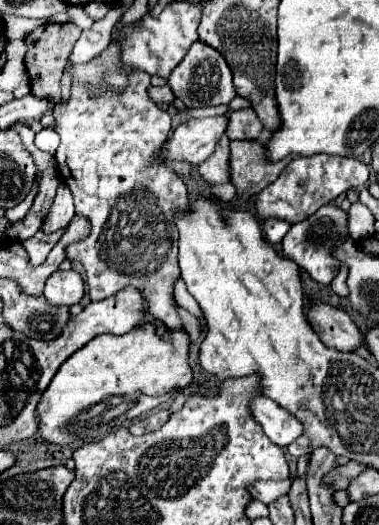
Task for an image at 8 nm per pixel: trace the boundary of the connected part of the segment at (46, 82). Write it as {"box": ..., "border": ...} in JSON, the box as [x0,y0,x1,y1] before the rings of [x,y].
{"box":[26,23,82,99],"border":[[[50,23],[50,25],[42,25],[38,29],[34,29],[30,35],[26,35],[26,71],[30,75],[30,85],[34,95],[38,97],[52,97],[52,99],[60,99],[60,77],[62,77],[62,69],[66,65],[66,59],[74,47],[74,43],[78,41],[82,31],[78,31],[78,27],[74,27],[72,23]]]}

